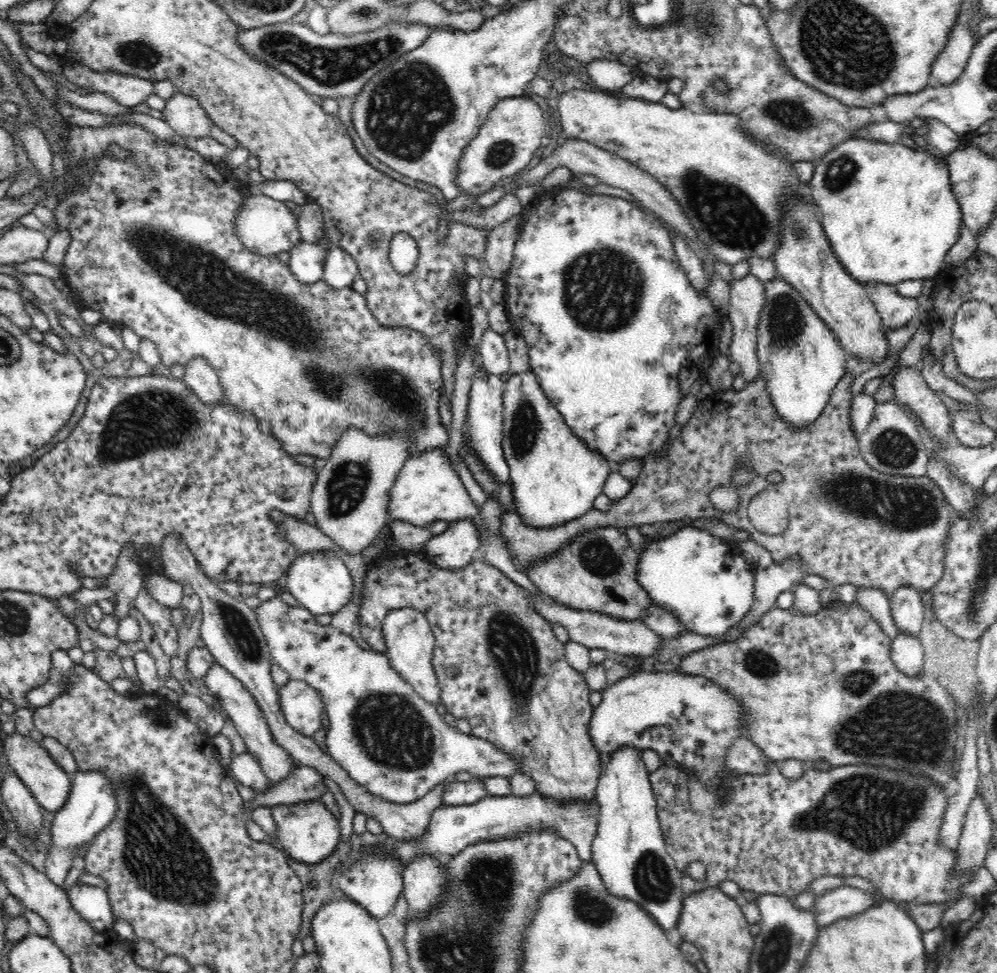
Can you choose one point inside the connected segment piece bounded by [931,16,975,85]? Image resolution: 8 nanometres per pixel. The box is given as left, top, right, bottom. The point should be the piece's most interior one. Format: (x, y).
(950, 63)

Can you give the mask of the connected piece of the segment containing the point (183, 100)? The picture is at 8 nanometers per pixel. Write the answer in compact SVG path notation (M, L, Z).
M178 92L165 100L165 108L160 114L160 118L180 137L192 139L209 137L214 126L196 98Z

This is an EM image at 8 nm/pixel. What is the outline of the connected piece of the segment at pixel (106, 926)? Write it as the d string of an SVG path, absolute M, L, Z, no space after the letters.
M82 881L66 888L72 908L98 932L112 931L116 919L107 892Z

